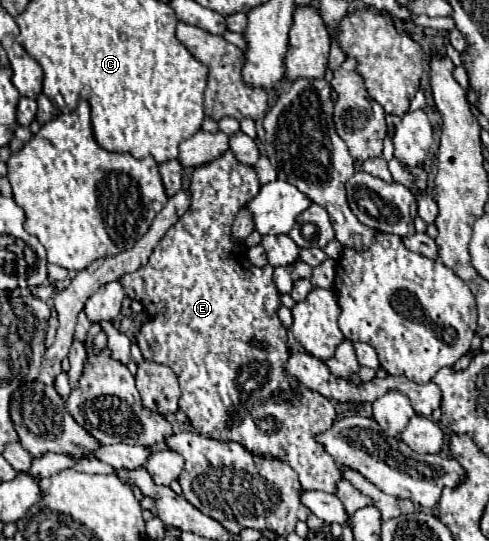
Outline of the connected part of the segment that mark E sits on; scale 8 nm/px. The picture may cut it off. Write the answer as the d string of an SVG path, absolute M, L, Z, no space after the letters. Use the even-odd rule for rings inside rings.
M230 150L222 152L216 160L212 162L206 162L202 166L196 166L194 172L192 172L192 178L190 178L190 208L188 212L164 234L164 238L158 242L158 246L154 248L150 260L146 266L138 268L136 272L130 272L130 274L124 274L120 278L120 282L124 284L128 296L132 300L140 300L142 306L144 306L144 312L148 314L148 320L142 324L140 328L140 334L138 334L138 346L144 354L146 360L152 360L152 362L158 362L158 364L164 364L168 368L174 370L174 374L178 376L178 382L180 382L180 390L182 390L182 396L180 396L180 410L186 412L192 428L202 434L202 436L208 436L208 438L214 438L214 440L220 440L220 442L240 442L246 450L254 452L254 454L262 454L262 456L274 456L274 458L280 458L287 462L292 470L298 474L300 484L304 490L322 490L322 492L328 492L328 494L336 494L336 484L342 480L342 468L336 464L336 460L324 450L324 446L316 440L318 434L326 432L332 424L334 424L334 418L336 418L336 410L332 406L332 402L328 398L324 398L322 394L306 388L302 382L298 382L294 376L290 376L284 368L284 364L288 362L288 356L290 356L290 350L286 346L286 328L282 326L282 322L278 320L278 308L282 306L280 302L280 294L276 290L276 284L272 280L272 272L274 268L270 264L266 264L264 268L258 268L254 266L248 258L246 258L246 244L238 242L232 238L232 222L234 222L234 216L236 212L250 200L258 194L260 190L260 182L258 182L258 176L254 172L252 166L244 166L240 164L234 154ZM254 342L262 342L264 348L258 348L254 346Z

